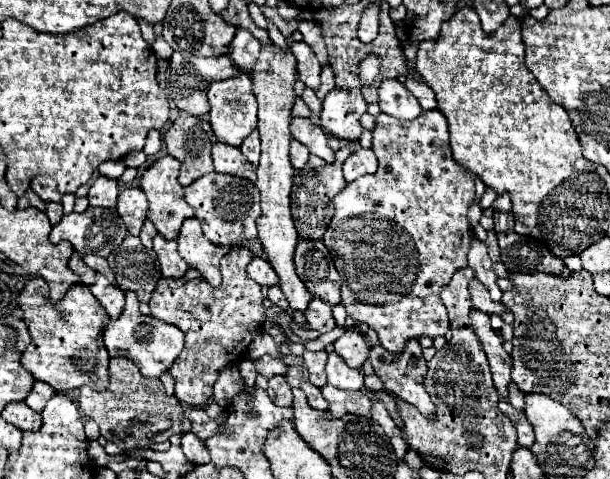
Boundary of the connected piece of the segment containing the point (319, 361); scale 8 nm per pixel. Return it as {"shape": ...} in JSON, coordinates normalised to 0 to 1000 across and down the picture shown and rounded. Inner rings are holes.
{"shape":[[[500,731],[497,735],[497,760],[503,764],[507,793],[516,806],[536,802],[536,789],[533,789],[533,756],[536,756],[536,735],[533,731],[526,731],[526,735],[507,735],[507,731]]]}

